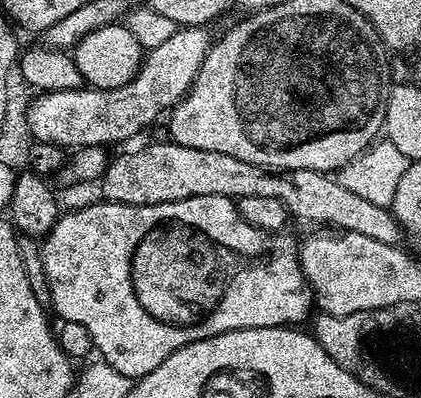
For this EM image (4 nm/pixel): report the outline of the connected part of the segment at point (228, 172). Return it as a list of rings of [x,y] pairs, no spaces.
[[[173,141],[166,143],[150,143],[139,151],[130,151],[127,155],[118,155],[109,160],[106,171],[100,178],[102,185],[101,198],[107,203],[123,203],[124,205],[156,205],[171,203],[188,197],[204,197],[205,195],[223,195],[235,201],[244,197],[276,197],[286,206],[294,219],[307,219],[310,223],[335,223],[343,232],[362,233],[373,240],[397,244],[403,238],[404,232],[394,220],[393,214],[380,205],[372,205],[372,201],[364,201],[352,193],[352,189],[344,189],[333,174],[324,171],[276,171],[257,167],[248,161],[240,161],[240,157],[228,157],[228,153],[212,153],[208,149],[188,149]]]

